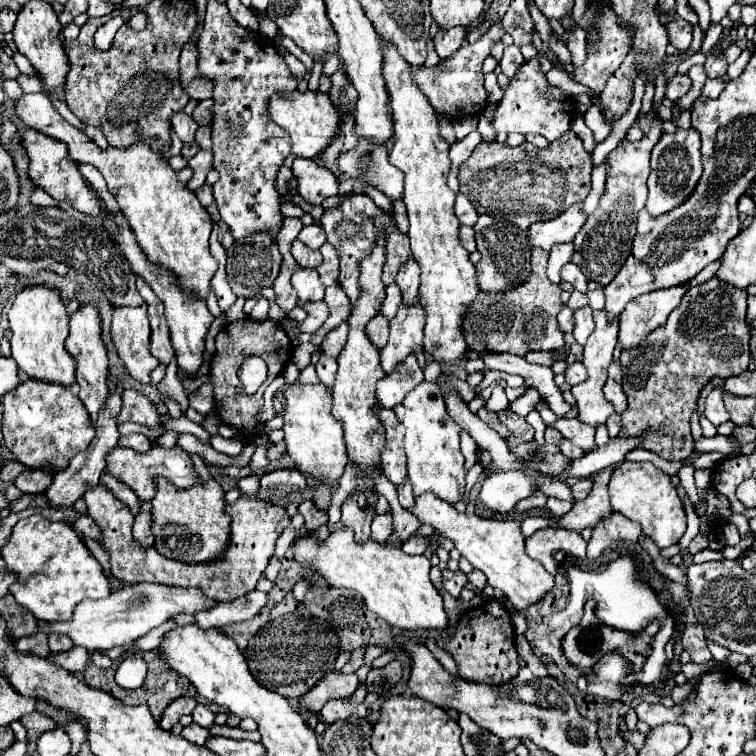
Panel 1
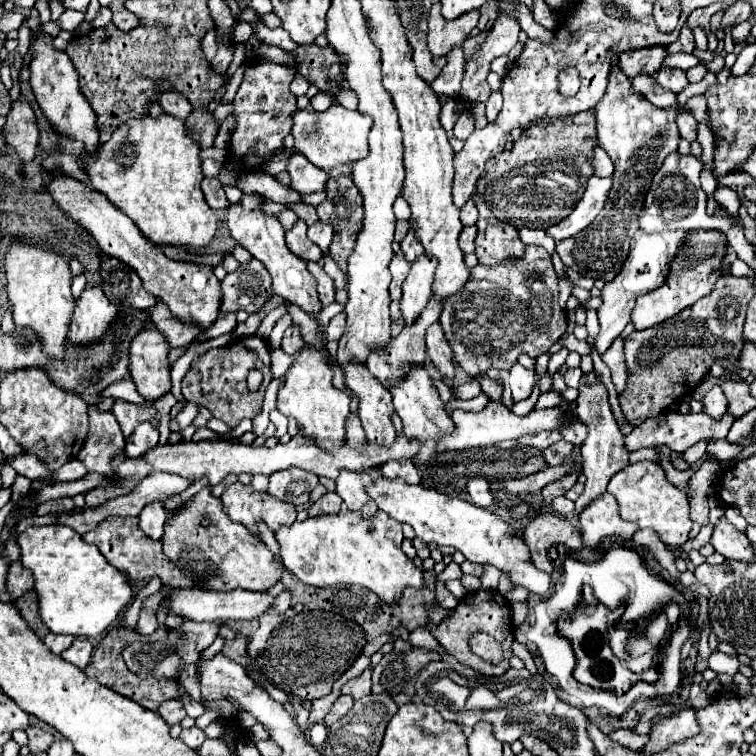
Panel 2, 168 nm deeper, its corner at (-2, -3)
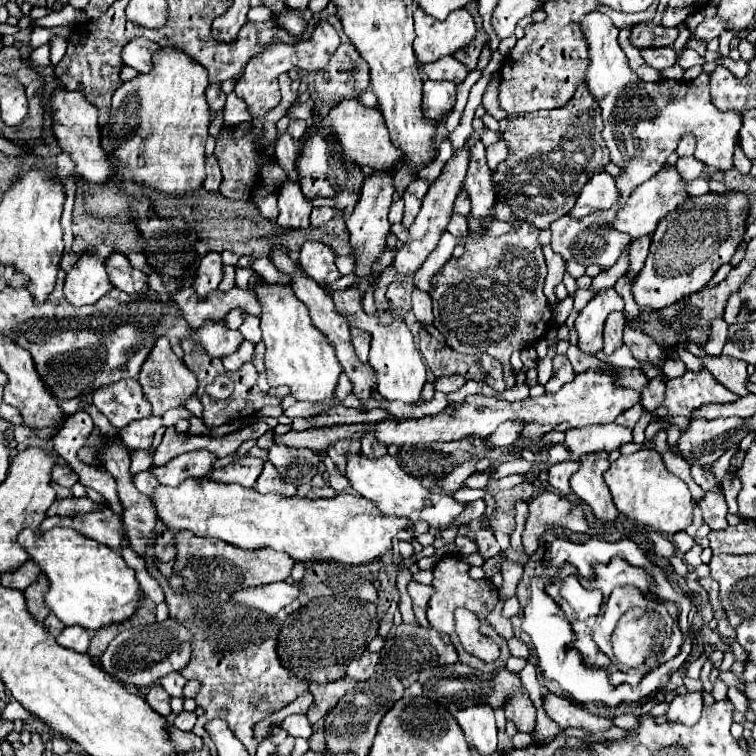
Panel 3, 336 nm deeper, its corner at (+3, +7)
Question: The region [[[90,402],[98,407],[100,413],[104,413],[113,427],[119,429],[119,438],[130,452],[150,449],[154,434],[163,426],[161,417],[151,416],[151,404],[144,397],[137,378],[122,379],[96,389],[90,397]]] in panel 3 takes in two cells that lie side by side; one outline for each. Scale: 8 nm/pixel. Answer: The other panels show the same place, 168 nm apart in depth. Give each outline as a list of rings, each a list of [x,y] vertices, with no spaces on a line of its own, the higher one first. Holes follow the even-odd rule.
[[[137,378],[122,379],[96,389],[90,397],[90,402],[98,407],[100,413],[104,413],[116,429],[151,417],[151,404],[144,397]]]
[[[161,417],[139,419],[119,429],[119,438],[130,452],[152,447],[154,434],[163,426]]]

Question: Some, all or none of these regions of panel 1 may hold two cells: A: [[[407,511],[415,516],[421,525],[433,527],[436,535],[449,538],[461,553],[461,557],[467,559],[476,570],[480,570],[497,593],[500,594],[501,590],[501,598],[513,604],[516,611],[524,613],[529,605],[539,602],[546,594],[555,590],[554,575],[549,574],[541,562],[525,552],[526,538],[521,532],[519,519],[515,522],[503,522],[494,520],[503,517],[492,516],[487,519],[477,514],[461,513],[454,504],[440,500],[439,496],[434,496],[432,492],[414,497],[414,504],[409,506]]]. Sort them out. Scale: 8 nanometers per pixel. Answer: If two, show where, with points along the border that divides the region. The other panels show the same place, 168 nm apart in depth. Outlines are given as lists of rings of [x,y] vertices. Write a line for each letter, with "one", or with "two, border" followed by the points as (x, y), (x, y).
A: one

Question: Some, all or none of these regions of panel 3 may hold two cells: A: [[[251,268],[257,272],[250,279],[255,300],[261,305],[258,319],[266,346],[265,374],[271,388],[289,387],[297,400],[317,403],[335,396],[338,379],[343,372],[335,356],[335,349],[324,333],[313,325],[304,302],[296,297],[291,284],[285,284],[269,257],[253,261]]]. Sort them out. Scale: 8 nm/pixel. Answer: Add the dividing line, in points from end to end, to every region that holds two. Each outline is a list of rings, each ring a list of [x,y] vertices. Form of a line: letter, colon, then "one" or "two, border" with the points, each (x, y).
A: two, border (257, 274), (260, 274), (268, 281), (280, 281), (283, 283)

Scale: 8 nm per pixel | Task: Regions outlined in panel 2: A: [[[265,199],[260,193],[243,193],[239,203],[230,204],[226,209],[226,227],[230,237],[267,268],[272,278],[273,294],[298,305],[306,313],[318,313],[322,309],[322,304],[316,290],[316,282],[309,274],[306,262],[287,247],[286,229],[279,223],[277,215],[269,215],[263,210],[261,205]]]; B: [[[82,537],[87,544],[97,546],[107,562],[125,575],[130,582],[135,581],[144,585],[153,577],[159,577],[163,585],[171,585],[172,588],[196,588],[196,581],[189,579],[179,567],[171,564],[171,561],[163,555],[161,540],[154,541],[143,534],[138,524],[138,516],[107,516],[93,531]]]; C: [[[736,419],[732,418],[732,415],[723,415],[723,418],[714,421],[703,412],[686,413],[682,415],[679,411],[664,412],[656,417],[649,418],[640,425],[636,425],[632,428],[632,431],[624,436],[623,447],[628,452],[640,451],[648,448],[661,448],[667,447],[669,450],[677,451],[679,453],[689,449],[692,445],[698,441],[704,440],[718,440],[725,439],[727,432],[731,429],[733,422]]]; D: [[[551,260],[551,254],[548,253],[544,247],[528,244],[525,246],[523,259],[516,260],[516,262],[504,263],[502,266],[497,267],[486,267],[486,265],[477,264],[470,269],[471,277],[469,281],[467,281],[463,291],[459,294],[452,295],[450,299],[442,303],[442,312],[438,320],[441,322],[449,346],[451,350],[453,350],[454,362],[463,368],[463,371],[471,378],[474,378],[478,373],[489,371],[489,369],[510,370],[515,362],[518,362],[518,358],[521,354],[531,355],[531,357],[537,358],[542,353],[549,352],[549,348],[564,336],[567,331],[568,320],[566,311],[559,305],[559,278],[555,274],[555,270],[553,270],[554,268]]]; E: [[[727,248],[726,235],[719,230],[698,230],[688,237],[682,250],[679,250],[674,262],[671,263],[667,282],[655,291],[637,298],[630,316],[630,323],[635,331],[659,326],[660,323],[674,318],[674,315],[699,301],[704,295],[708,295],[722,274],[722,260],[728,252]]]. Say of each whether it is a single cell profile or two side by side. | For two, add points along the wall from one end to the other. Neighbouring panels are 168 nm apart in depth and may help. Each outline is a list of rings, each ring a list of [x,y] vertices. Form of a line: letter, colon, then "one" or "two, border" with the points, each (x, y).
A: one
B: one
C: one
D: one
E: one

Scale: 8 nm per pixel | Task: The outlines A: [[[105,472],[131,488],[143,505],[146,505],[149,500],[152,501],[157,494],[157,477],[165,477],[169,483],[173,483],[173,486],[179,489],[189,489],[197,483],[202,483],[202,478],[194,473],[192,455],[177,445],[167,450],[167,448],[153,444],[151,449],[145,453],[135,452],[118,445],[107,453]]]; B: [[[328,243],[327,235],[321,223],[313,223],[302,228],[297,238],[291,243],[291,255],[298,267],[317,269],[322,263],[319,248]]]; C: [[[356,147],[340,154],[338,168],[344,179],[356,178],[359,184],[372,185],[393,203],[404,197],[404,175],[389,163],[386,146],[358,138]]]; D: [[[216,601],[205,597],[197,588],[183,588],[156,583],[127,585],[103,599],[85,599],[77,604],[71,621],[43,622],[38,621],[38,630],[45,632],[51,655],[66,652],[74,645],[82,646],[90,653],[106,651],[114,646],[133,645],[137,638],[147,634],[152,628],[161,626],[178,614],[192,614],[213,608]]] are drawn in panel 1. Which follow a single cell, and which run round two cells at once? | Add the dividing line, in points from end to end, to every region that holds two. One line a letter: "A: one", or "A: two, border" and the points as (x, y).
A: one
B: two, border (296, 238), (312, 249), (318, 250)
C: one
D: two, border (47, 635), (51, 631), (64, 633), (72, 641), (73, 645)

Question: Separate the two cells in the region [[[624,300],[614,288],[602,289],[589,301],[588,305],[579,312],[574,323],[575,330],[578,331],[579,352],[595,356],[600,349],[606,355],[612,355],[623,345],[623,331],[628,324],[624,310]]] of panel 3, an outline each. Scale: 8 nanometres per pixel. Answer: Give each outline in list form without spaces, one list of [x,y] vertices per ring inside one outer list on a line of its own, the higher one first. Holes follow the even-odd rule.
[[[614,288],[602,289],[579,312],[574,323],[578,331],[579,352],[595,356],[603,349],[603,329],[606,317],[613,311],[624,310],[624,300]]]
[[[623,310],[613,311],[606,317],[603,329],[603,349],[606,355],[612,355],[623,345],[623,331],[628,324]]]

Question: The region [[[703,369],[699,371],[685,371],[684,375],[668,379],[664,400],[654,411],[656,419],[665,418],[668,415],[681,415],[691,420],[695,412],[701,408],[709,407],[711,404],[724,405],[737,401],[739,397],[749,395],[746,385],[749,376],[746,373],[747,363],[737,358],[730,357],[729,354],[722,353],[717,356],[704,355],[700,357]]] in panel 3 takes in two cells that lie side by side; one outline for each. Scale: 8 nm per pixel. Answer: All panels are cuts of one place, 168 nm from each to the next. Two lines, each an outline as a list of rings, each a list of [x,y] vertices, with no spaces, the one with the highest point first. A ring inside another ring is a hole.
[[[725,353],[718,357],[704,355],[704,357],[700,357],[700,361],[703,368],[708,369],[726,389],[738,394],[739,397],[749,395],[746,388],[747,381],[749,381],[749,376],[746,373],[747,363]]]
[[[703,368],[685,371],[684,375],[668,379],[664,400],[654,411],[656,419],[681,415],[691,420],[695,412],[711,404],[724,405],[737,401],[739,396],[721,385],[714,375]]]

